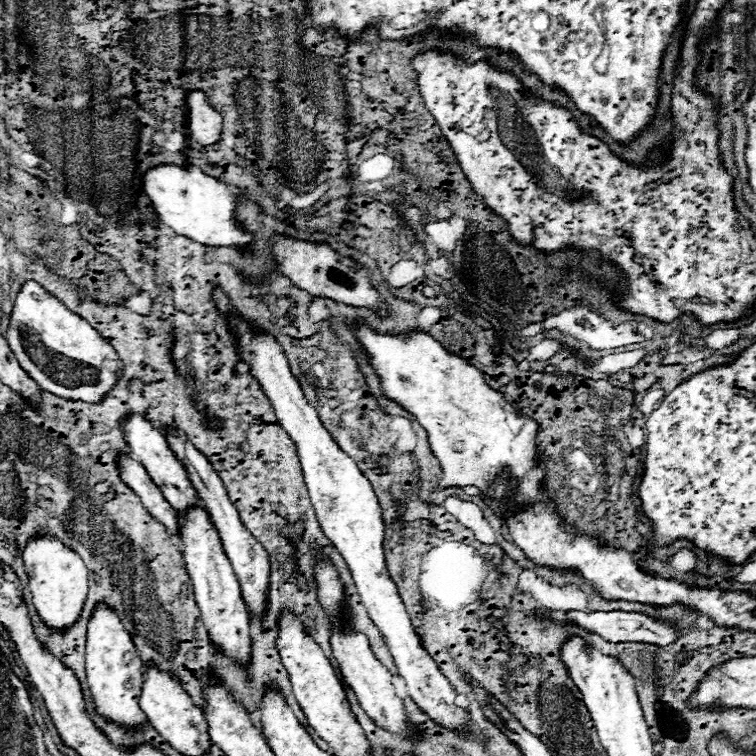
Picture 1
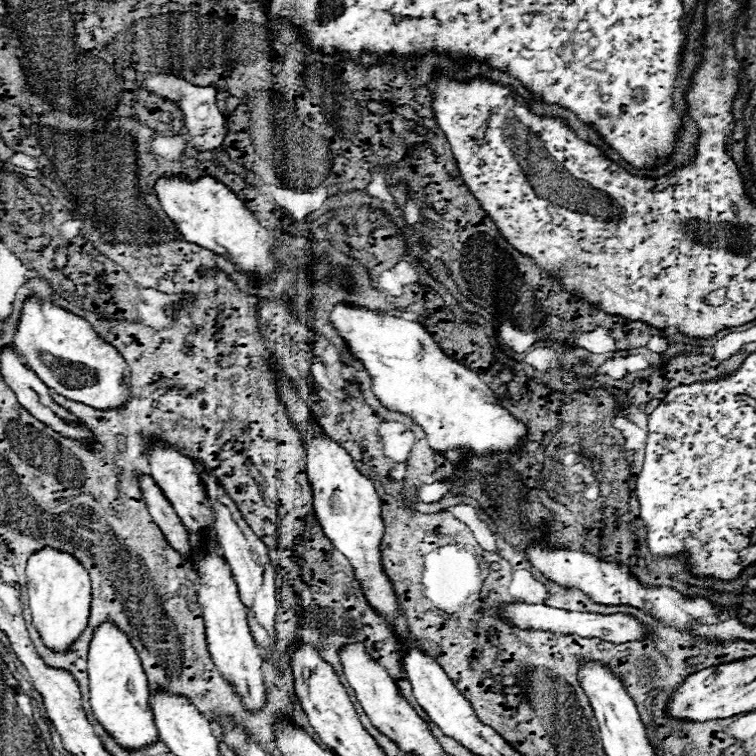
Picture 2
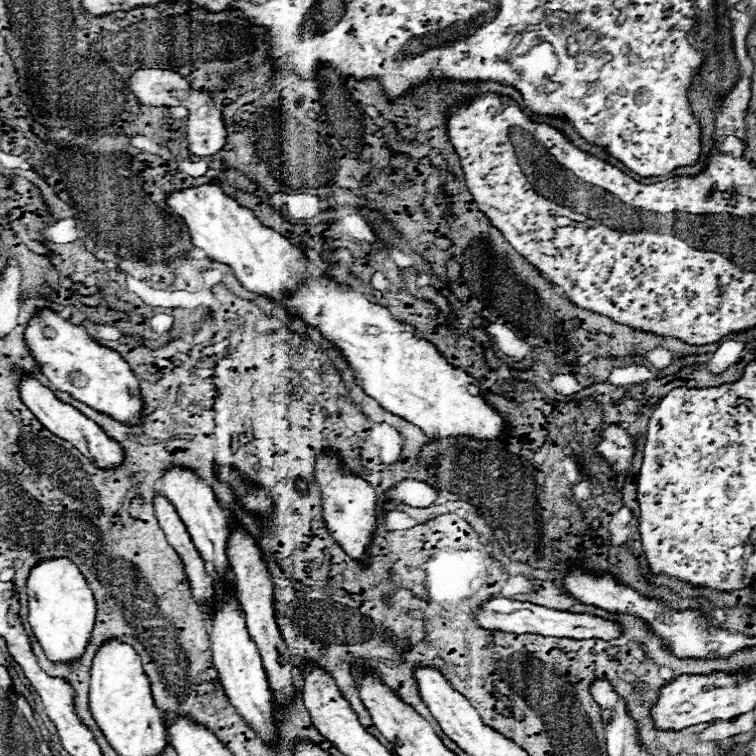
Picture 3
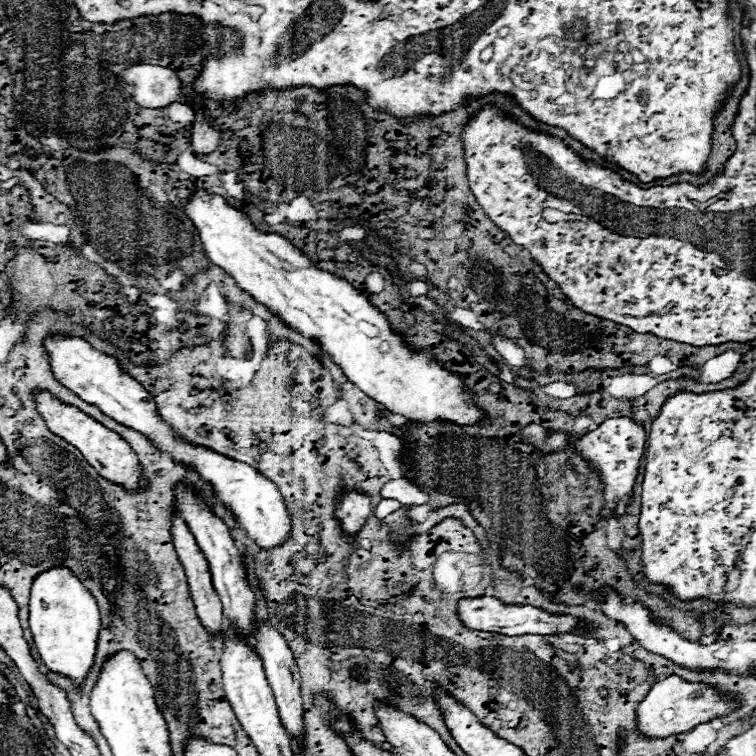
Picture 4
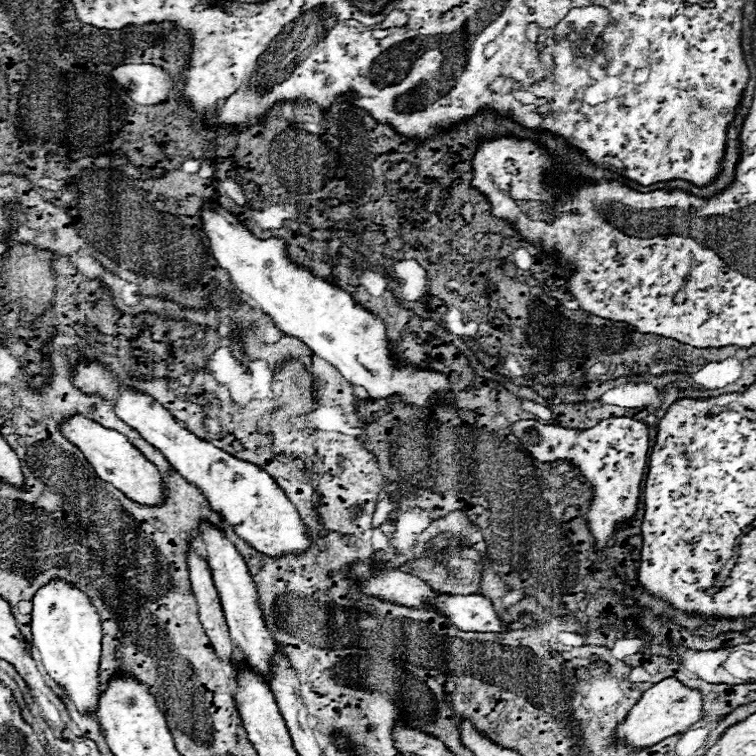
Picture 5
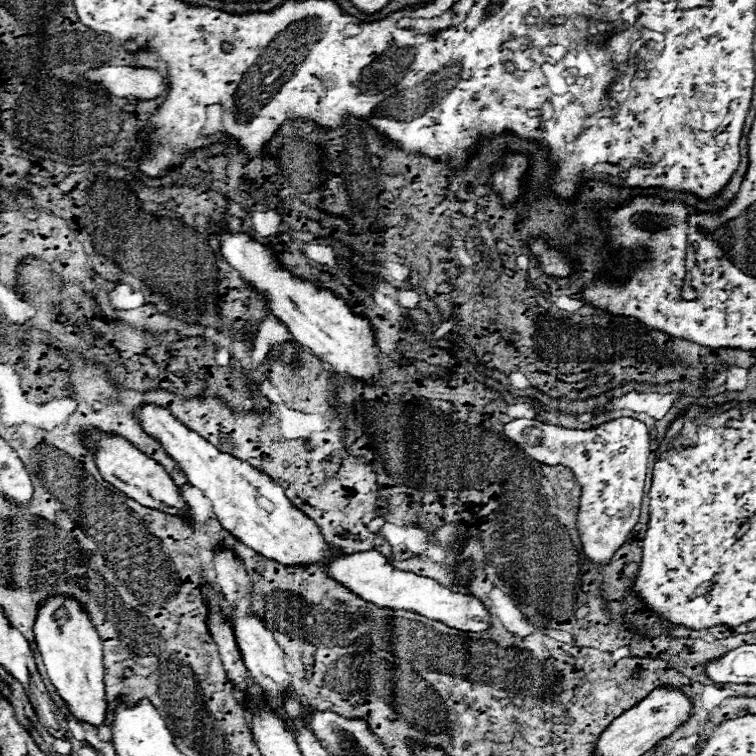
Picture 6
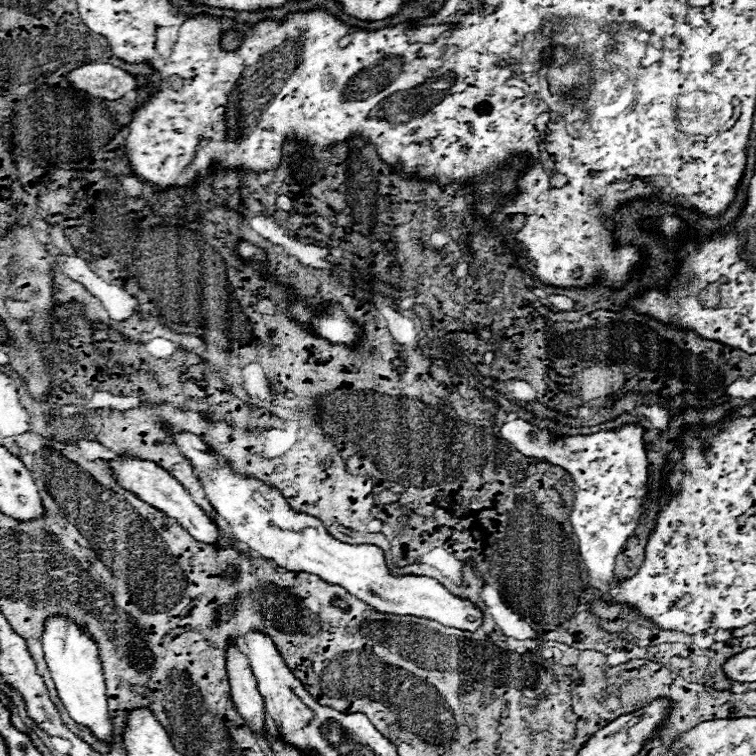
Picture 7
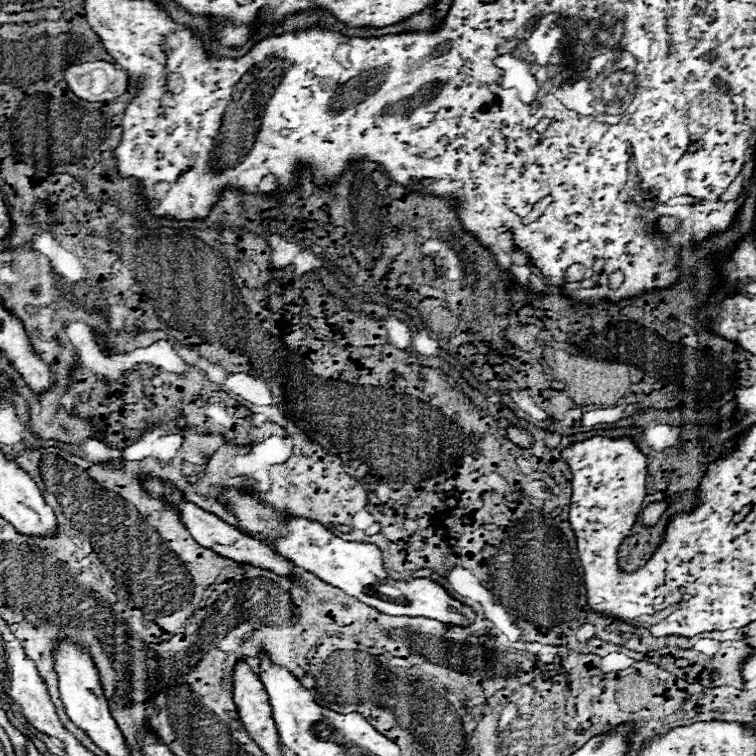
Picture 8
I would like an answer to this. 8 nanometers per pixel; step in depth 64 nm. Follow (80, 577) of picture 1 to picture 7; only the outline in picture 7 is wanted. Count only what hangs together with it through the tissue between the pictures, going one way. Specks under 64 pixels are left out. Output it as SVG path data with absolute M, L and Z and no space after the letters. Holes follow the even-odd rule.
M50 616L44 620L42 628L42 650L44 660L48 664L50 676L58 690L62 704L70 718L82 726L88 726L98 740L110 742L112 740L112 722L106 704L106 684L102 674L102 662L98 656L98 646L94 638L74 624L68 616Z

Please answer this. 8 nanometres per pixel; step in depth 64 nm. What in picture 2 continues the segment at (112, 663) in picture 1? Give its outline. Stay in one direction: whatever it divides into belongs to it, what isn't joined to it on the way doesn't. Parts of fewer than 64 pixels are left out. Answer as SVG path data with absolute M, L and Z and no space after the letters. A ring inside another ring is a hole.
M110 620L102 622L90 640L88 664L90 680L90 706L96 720L122 744L124 748L138 748L148 742L158 740L152 712L148 708L148 678L142 670L136 648L130 644L128 636Z

